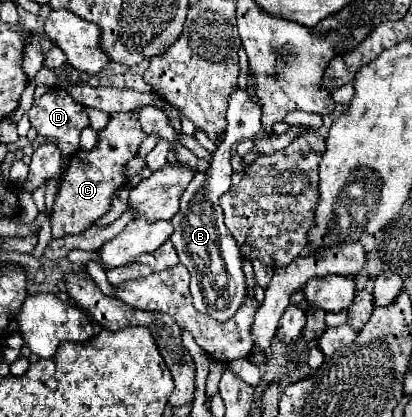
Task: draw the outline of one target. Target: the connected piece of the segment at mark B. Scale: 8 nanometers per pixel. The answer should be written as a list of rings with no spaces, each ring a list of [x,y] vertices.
[[[228,146],[216,148],[210,158],[210,166],[206,172],[196,172],[192,182],[182,194],[180,210],[170,220],[174,226],[174,232],[170,236],[180,262],[188,268],[192,282],[190,292],[196,310],[216,318],[218,322],[226,322],[232,318],[232,314],[240,308],[240,302],[246,294],[246,280],[242,272],[242,256],[240,250],[230,234],[230,230],[224,226],[224,214],[218,204],[218,198],[228,192],[232,166],[230,166],[230,150]]]

